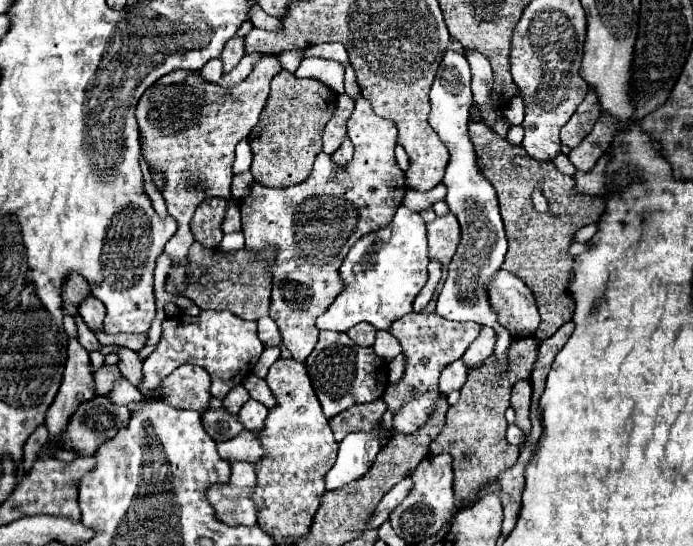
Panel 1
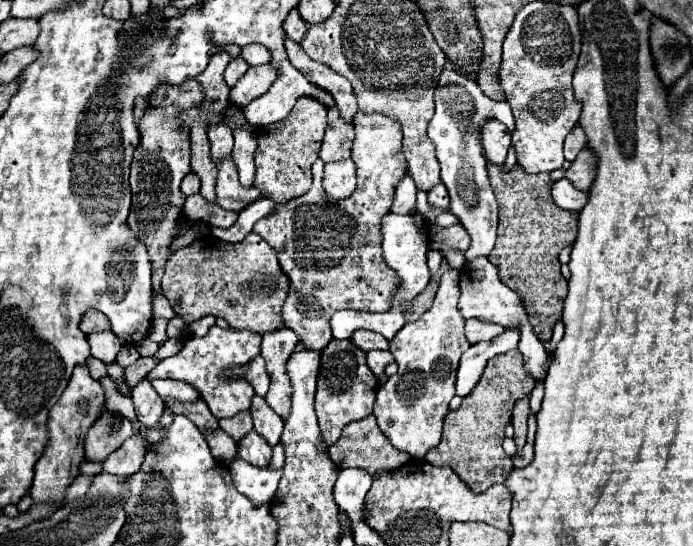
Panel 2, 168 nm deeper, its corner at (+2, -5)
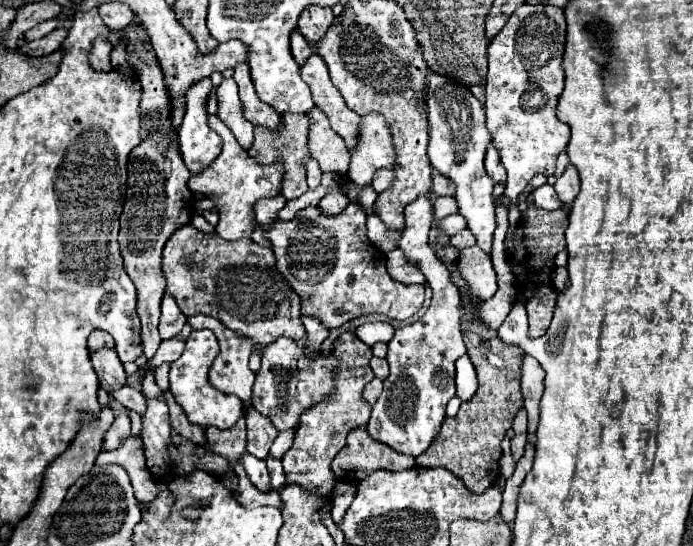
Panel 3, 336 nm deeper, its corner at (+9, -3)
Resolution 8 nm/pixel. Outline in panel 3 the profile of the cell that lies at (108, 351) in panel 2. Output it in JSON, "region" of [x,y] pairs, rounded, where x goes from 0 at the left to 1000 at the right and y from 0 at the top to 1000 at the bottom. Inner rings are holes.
{"region":[[[147,637],[141,645],[133,645],[133,670],[141,685],[144,707],[156,722],[162,722],[165,714],[170,714],[182,703],[182,681],[179,681],[179,670],[176,670],[167,641]]]}

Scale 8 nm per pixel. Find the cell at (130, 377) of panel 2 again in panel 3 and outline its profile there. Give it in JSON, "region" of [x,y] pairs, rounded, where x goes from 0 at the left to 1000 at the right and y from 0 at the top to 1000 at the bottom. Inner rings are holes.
{"region":[[[263,615],[237,623],[237,626],[231,630],[231,637],[228,637],[222,659],[205,674],[205,685],[208,685],[214,674],[225,674],[225,670],[231,670],[231,667],[237,667],[237,663],[251,663],[251,659],[257,659],[257,656],[263,652],[263,645],[266,645],[266,619],[263,619]]]}

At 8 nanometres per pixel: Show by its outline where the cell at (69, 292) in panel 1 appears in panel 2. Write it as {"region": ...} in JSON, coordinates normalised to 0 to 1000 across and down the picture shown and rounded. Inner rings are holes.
{"region":[[[126,568],[126,575],[120,575],[120,582],[114,590],[114,601],[123,612],[137,608],[137,604],[157,604],[157,586],[143,568]]]}

